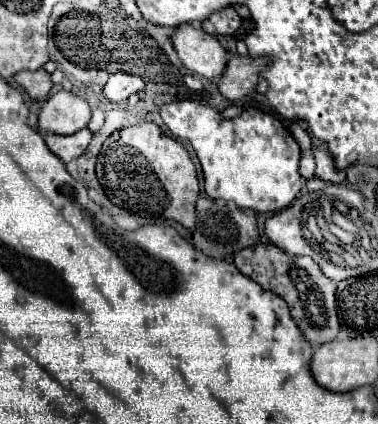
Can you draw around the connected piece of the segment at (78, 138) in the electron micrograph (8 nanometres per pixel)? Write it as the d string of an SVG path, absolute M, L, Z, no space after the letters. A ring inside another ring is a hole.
M81 129L73 135L53 135L53 133L45 133L45 145L49 147L49 151L53 155L57 155L63 163L69 163L77 157L81 157L91 141L93 133L89 129Z

